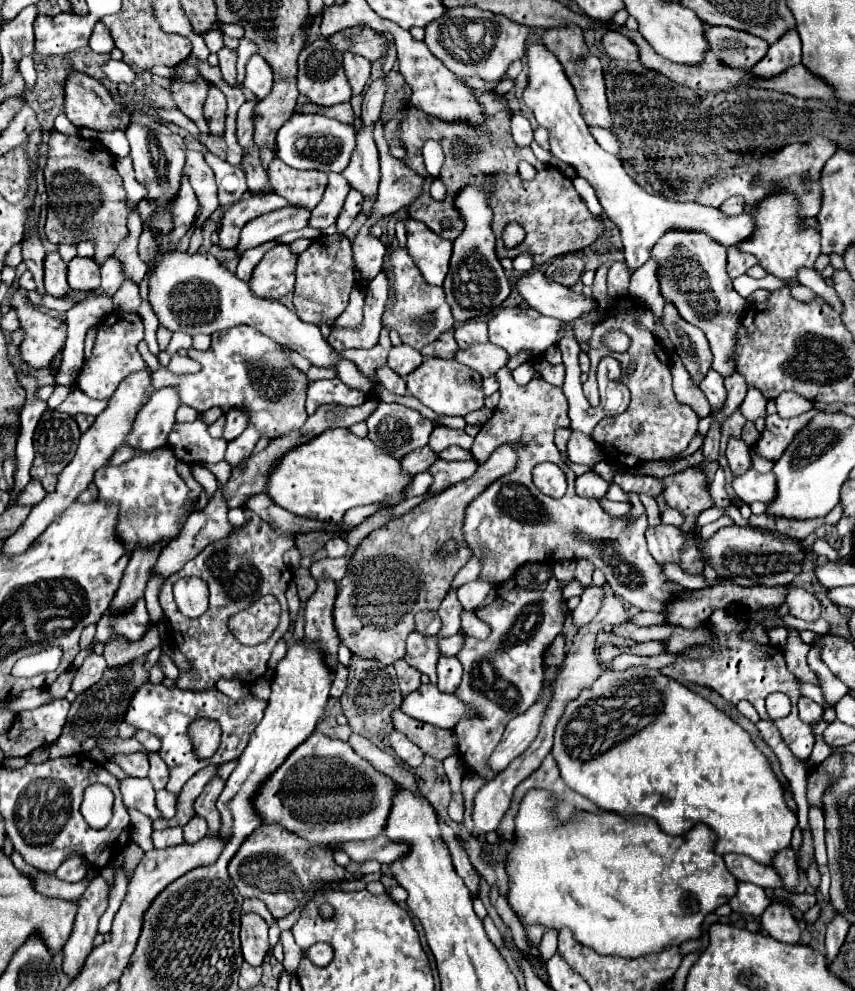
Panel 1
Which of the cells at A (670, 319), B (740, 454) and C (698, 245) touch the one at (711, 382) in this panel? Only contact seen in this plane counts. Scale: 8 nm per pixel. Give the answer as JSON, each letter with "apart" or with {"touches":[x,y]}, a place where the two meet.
{"A":{"touches":[704,376]},"B":"apart","C":{"touches":[717,371]}}

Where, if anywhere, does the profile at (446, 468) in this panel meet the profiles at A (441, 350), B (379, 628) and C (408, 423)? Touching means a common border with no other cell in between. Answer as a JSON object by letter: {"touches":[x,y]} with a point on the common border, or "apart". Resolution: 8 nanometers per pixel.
{"A":"apart","B":{"touches":[454,483]},"C":"apart"}

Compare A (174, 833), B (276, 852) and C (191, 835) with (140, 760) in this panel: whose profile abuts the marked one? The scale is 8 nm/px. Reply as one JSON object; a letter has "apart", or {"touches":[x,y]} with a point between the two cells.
{"A":"apart","B":"apart","C":"apart"}

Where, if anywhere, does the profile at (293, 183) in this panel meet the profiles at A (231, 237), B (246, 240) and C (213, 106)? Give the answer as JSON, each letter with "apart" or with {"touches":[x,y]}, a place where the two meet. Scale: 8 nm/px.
{"A":{"touches":[282,197]},"B":{"touches":[300,206]},"C":"apart"}

